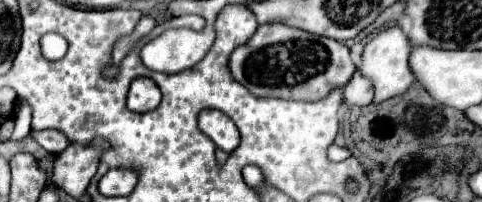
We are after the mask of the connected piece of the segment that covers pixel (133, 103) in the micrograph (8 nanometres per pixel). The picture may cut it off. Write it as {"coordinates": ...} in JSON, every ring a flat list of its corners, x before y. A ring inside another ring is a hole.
{"coordinates":[[135,78,131,82,129,94,127,94,127,108,133,112,149,112,153,108,157,108,157,104,161,102,161,92,157,88,157,84,153,84,153,80,149,78]]}

